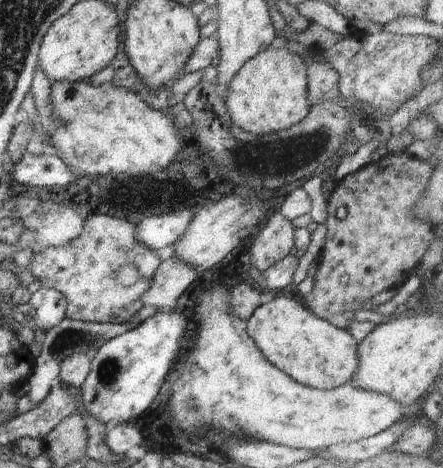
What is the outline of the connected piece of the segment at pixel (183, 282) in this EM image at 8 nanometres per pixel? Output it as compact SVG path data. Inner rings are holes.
M178 256L166 258L154 272L150 288L142 296L142 308L175 309L180 296L189 293L188 288L199 276L190 264L184 264Z

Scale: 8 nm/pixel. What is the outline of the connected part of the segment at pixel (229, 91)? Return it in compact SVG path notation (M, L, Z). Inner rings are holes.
M269 47L252 56L230 80L224 94L226 114L235 126L251 134L270 134L290 128L302 122L311 105L308 102L306 64L299 57L284 48Z

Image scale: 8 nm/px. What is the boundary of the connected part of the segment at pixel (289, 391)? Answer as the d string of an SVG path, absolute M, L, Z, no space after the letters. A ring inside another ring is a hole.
M214 284L203 294L194 296L198 336L194 349L188 352L180 368L180 376L168 402L171 425L178 428L190 441L200 442L212 432L222 432L234 438L256 438L294 449L317 450L339 443L357 442L390 429L404 416L407 409L392 400L392 396L356 388L345 383L330 390L317 390L292 380L288 374L272 366L260 352L256 342L247 334L247 322L238 319L230 308L231 294L225 286Z

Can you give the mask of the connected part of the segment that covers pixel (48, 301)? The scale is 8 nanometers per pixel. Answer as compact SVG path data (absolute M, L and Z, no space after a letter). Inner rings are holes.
M34 287L28 302L34 309L33 320L41 331L55 328L66 317L66 300L56 290Z

